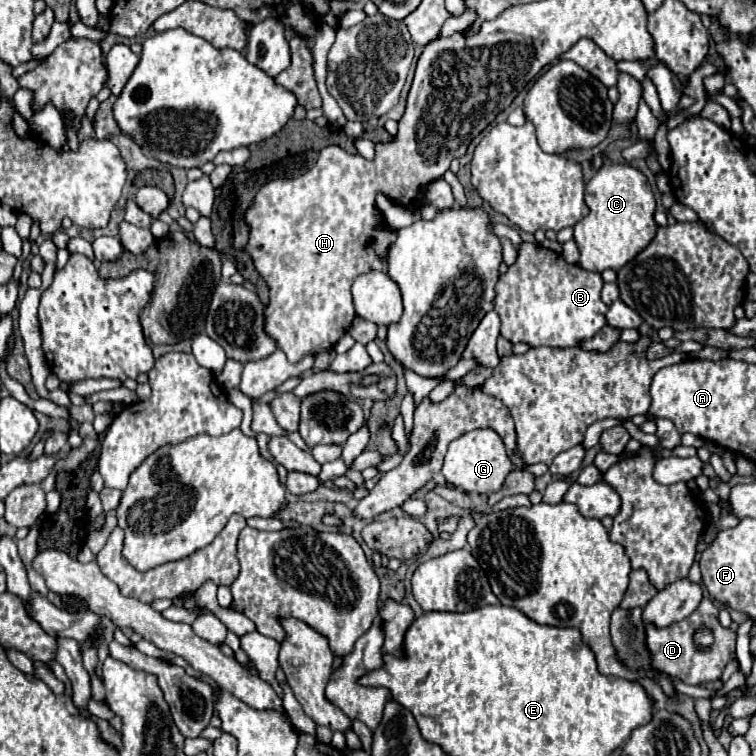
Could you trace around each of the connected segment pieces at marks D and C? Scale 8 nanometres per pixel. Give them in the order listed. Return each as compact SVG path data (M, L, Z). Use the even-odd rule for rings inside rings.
M703 599L701 605L687 619L671 625L671 627L657 629L657 627L649 625L647 627L647 649L649 649L651 667L659 669L667 675L679 677L683 683L689 683L689 685L699 685L699 683L721 679L725 665L735 657L735 633L731 629L723 629L717 615L719 615L719 609L713 605L713 601ZM699 629L707 629L713 633L715 641L713 641L711 649L701 649L695 643L695 631L699 631Z
M617 163L603 165L585 187L585 205L589 207L589 215L575 225L575 241L581 251L579 265L587 271L617 271L655 237L655 197L647 177L639 169Z

